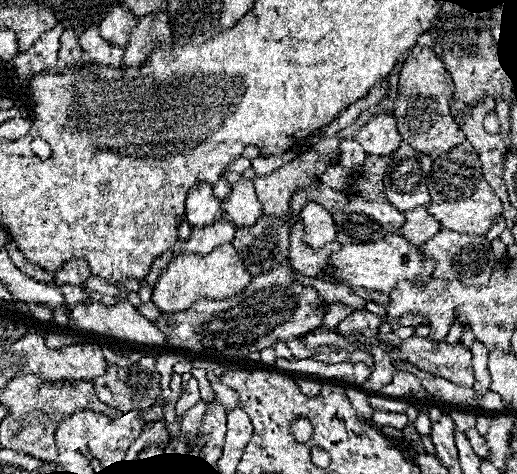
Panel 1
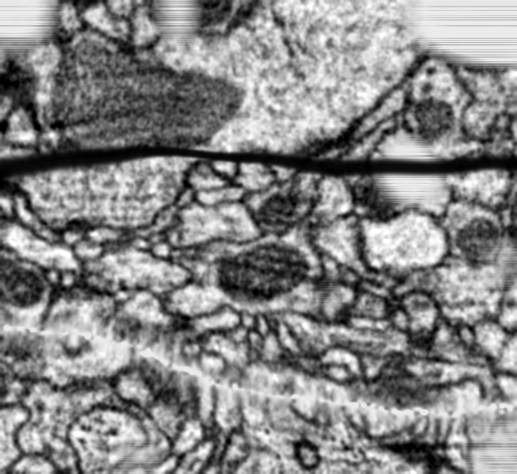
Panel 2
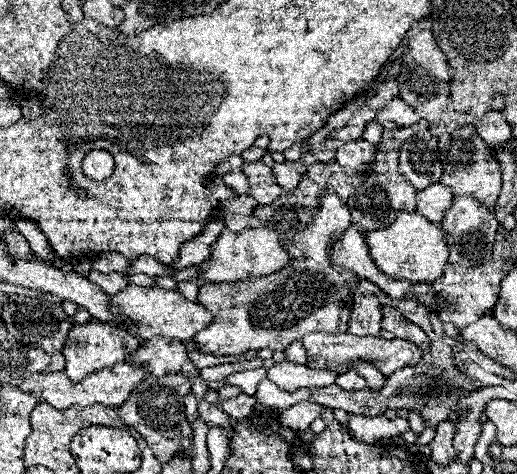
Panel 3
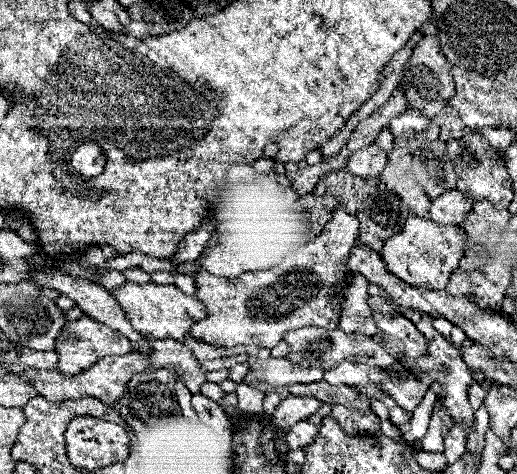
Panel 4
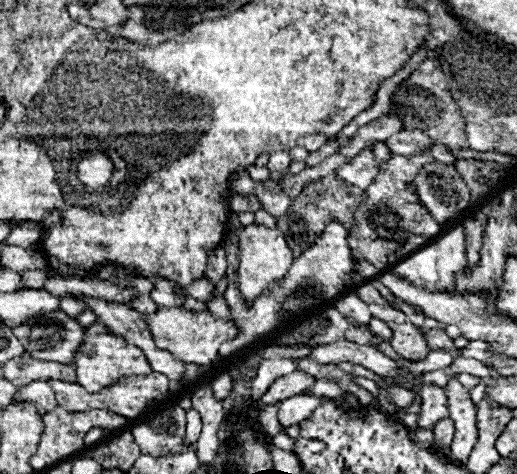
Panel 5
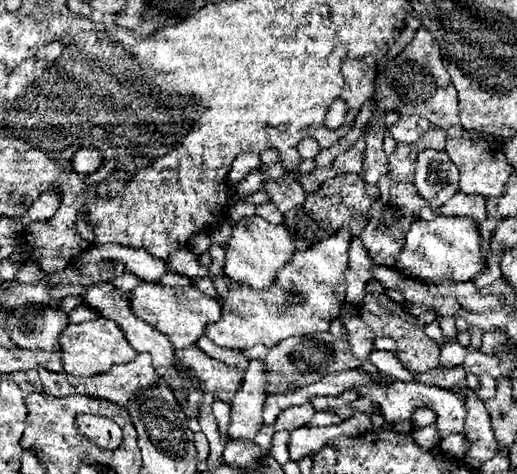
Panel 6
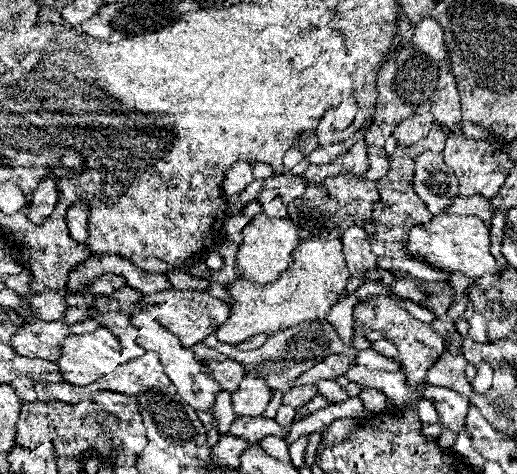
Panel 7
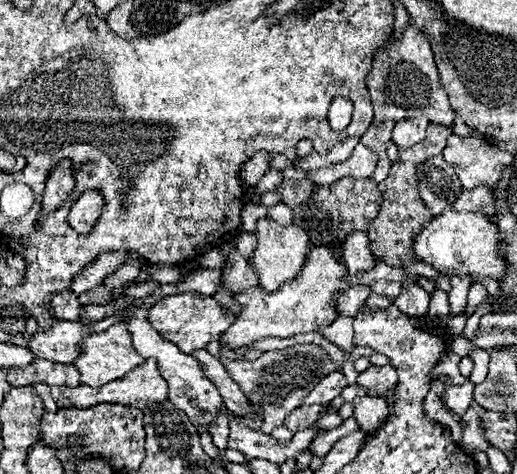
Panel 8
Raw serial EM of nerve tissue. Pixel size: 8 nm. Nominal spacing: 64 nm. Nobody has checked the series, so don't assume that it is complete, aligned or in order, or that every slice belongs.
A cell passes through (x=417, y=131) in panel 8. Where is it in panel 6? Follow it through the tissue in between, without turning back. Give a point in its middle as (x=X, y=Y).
(x=410, y=128)

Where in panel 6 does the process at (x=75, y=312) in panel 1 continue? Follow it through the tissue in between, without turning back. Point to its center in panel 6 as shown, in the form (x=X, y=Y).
(x=182, y=313)

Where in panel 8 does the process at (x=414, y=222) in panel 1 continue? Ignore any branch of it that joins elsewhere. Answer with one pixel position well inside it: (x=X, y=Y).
(x=481, y=199)

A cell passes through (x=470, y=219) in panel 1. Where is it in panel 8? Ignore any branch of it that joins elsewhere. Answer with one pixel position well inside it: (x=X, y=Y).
(x=477, y=163)

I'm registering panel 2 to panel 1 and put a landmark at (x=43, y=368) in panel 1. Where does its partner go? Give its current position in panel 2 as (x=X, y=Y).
(x=57, y=371)

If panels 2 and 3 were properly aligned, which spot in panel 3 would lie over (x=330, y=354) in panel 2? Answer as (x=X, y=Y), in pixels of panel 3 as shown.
(x=351, y=365)

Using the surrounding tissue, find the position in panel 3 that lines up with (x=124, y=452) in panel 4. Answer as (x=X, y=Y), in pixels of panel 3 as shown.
(x=133, y=458)

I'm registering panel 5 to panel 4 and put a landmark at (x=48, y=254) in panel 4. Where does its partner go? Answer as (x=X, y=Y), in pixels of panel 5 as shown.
(x=59, y=265)

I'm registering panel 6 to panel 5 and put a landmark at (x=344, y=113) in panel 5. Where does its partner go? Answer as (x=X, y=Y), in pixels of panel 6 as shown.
(x=349, y=101)

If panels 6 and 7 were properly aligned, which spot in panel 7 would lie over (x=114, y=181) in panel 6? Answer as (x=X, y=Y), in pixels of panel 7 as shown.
(x=108, y=186)

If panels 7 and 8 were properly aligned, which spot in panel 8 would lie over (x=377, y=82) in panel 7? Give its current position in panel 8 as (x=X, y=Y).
(x=370, y=84)

